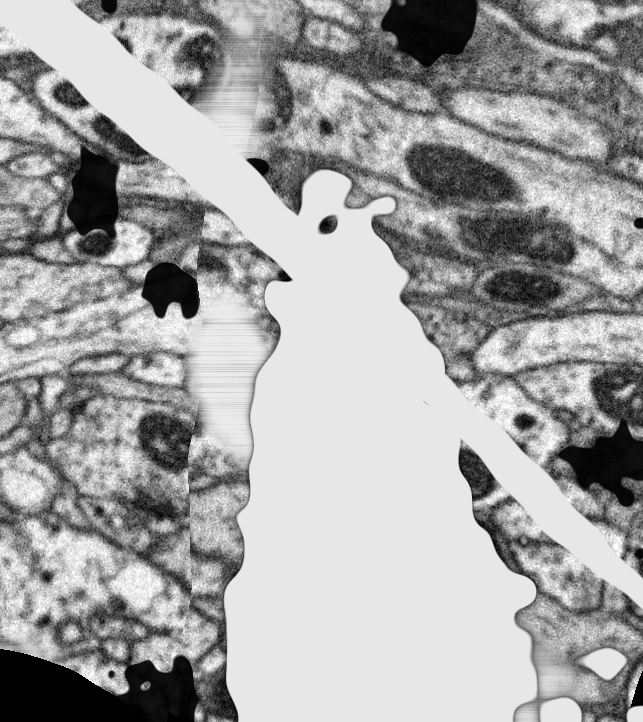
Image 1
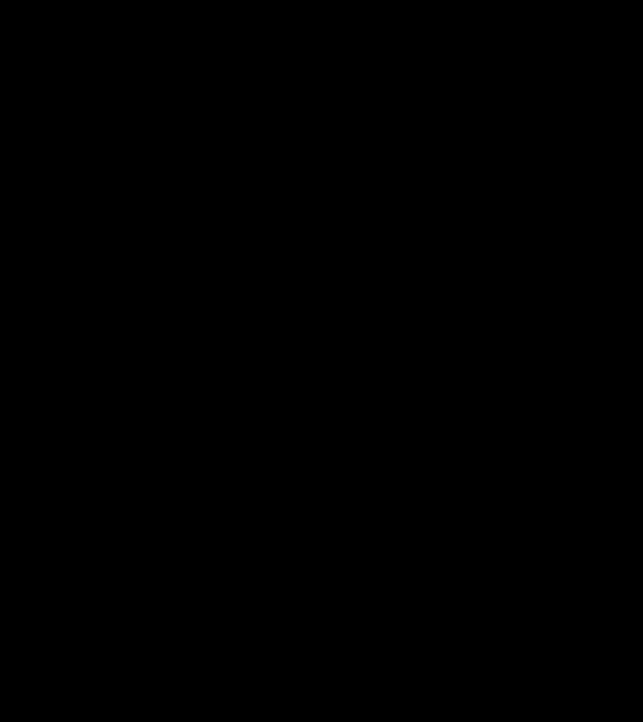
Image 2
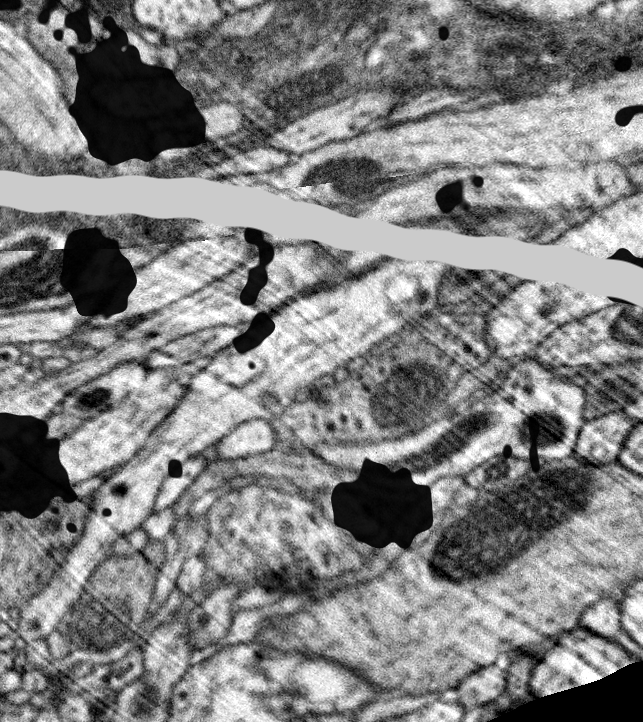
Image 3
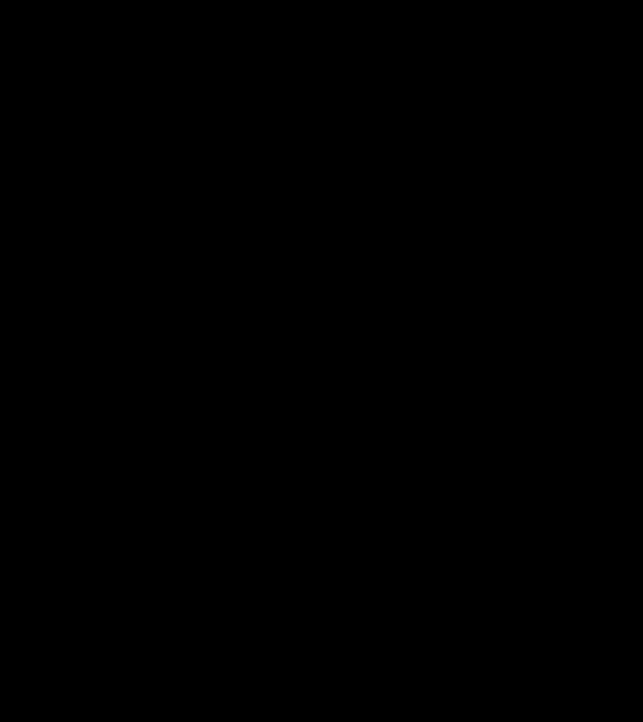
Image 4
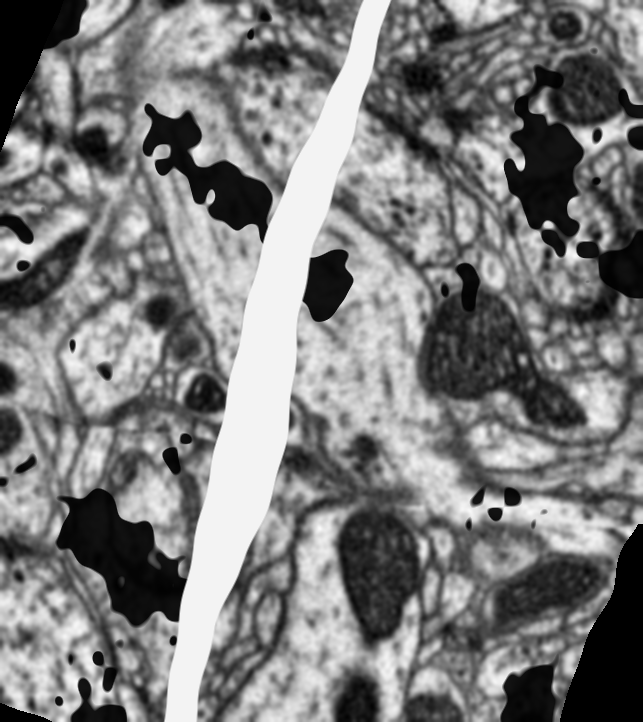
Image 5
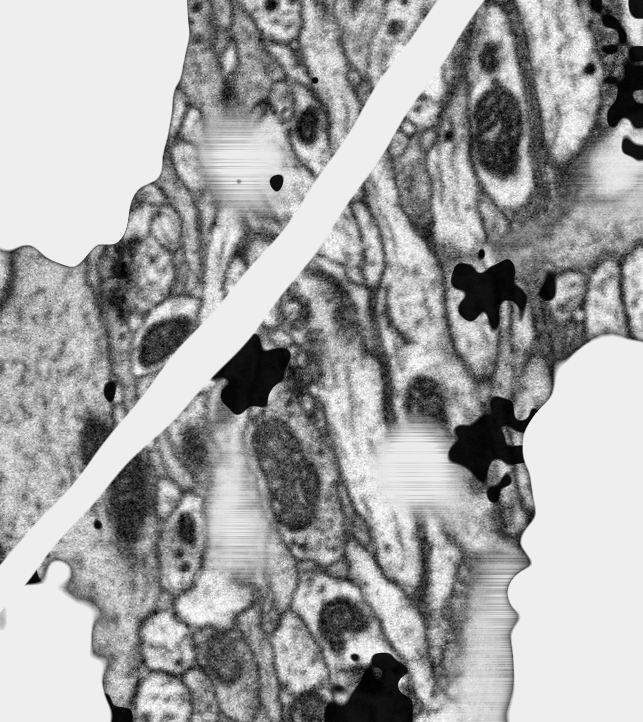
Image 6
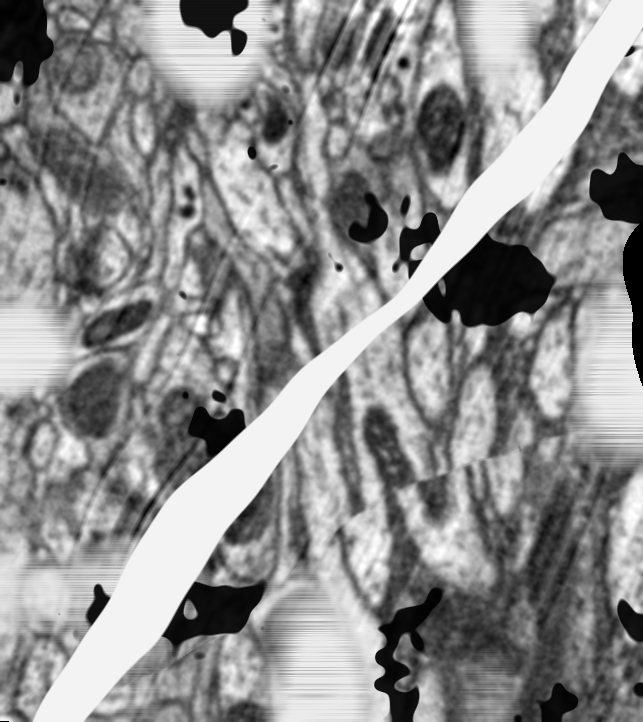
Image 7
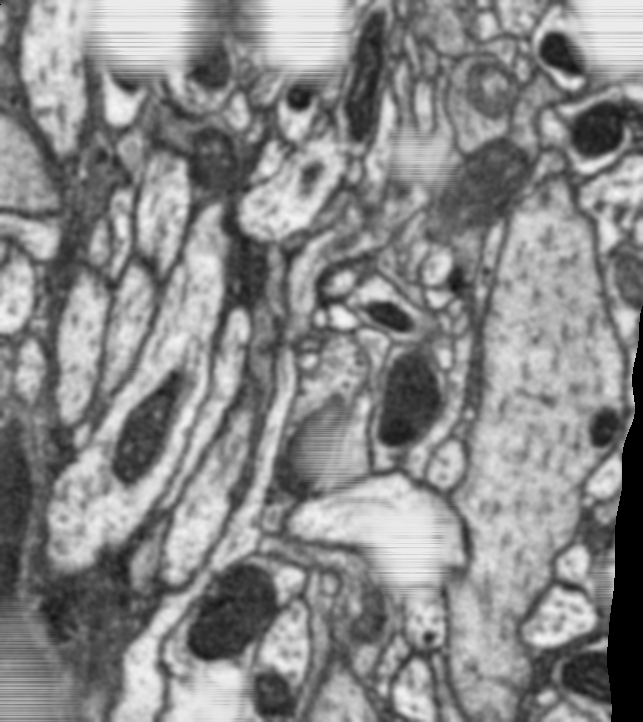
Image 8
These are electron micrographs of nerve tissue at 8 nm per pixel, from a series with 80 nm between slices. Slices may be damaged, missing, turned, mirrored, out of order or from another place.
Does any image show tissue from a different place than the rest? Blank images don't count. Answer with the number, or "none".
5

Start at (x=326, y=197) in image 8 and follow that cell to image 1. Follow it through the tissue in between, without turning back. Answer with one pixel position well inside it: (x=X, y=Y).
(x=13, y=285)

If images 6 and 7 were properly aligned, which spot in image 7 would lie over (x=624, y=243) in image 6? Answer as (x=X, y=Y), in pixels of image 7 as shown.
(x=588, y=267)

